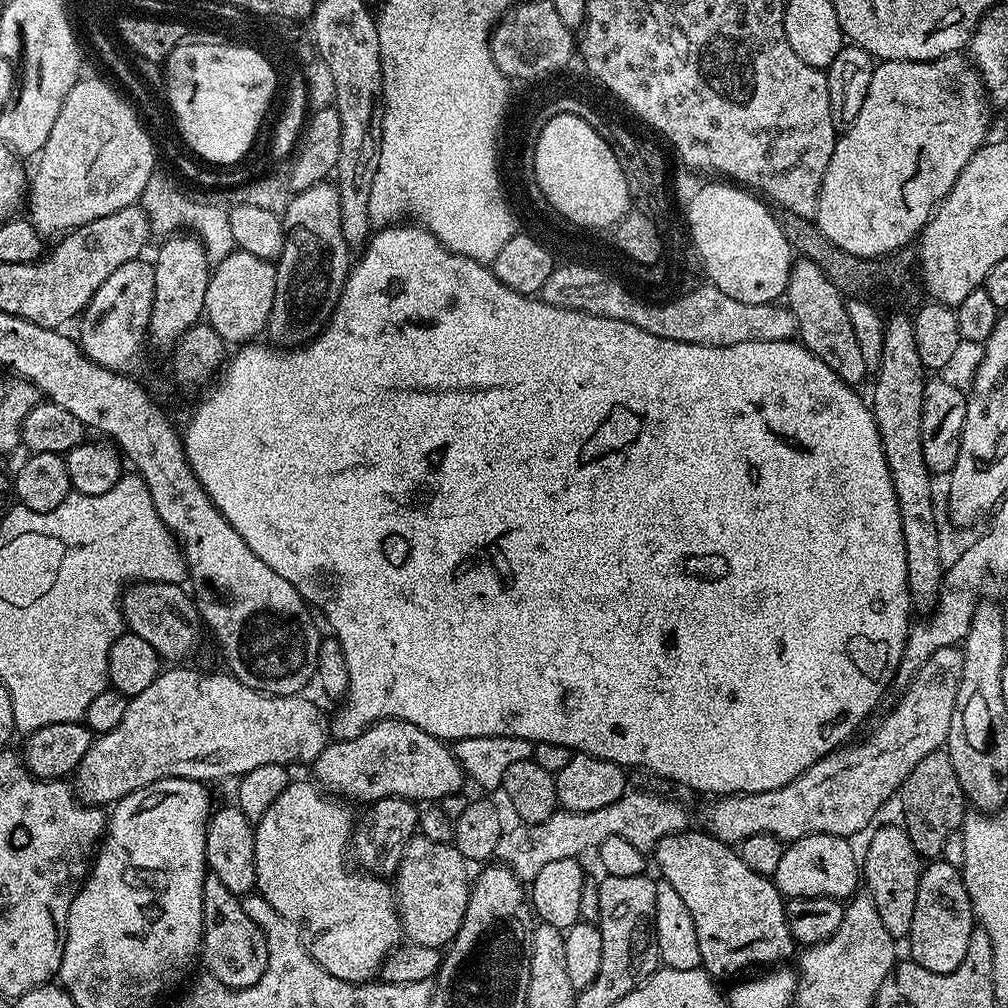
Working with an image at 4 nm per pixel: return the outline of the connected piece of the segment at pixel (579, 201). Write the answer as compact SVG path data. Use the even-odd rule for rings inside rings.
M568 113L550 118L537 138L533 166L536 167L537 184L542 194L560 217L572 216L580 219L581 223L599 224L605 223L606 218L620 216L622 193L628 189L626 174L612 147L605 142L602 134L598 134L598 131L590 126L589 122Z

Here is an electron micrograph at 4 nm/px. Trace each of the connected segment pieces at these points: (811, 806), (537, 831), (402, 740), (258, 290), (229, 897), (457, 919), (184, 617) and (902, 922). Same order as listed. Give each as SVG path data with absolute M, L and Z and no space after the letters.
M944 648L938 650L899 693L900 701L892 713L865 740L837 748L778 790L716 796L703 827L708 835L733 846L754 834L777 836L785 842L814 834L855 837L855 832L862 831L879 814L880 807L899 793L910 770L926 754L947 745L961 682L962 674L944 674Z
M625 791L618 802L602 806L593 812L569 812L557 810L546 822L537 824L517 823L517 828L501 831L496 847L495 859L512 871L522 882L530 882L549 862L561 858L580 858L583 852L599 849L606 838L626 838L644 853L651 853L670 834L689 831L688 812L676 800L654 792Z
M391 718L368 725L358 738L332 740L318 754L315 768L314 780L321 789L349 801L375 802L397 796L413 802L444 802L440 800L454 795L466 784L464 769L445 741L426 734L426 730L410 722Z
M234 250L211 269L206 286L204 316L206 322L223 338L225 345L243 346L255 341L265 331L274 306L276 265L273 261L254 258Z
M208 874L204 878L204 897L202 906L204 907L204 939L202 941L202 964L206 967L207 975L214 977L218 982L222 982L228 988L249 988L254 986L262 978L266 970L268 961L268 947L266 938L262 930L251 919L246 910L242 910L240 905L241 897L234 895L218 878Z
M419 834L413 835L404 848L400 867L394 873L396 909L400 911L403 935L413 944L443 949L462 926L470 891L469 861L452 844L434 842Z
M137 582L125 587L120 601L127 631L138 634L154 646L154 650L164 662L184 662L196 648L200 640L202 621L199 607L191 595L179 584L162 582Z
M888 824L868 840L868 849L862 852L862 880L870 893L874 906L893 938L907 937L914 918L914 902L922 871L922 857L914 850L903 827Z

